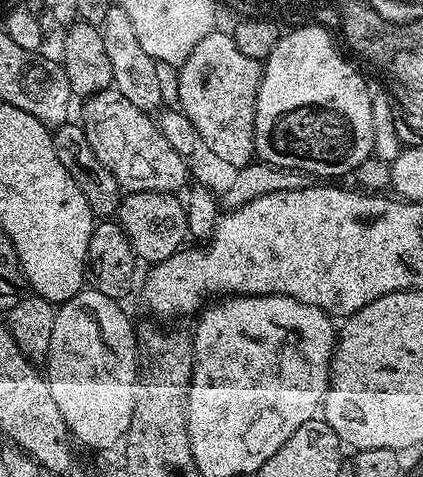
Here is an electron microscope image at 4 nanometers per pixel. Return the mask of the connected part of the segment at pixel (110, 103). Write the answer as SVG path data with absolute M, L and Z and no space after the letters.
M113 87L103 89L100 93L86 98L81 124L89 139L89 147L93 147L93 155L113 171L113 179L117 179L120 190L127 193L141 191L157 191L158 193L174 193L186 190L189 185L189 166L183 155L170 145L159 130L156 118L152 114L141 111L141 107L133 107L125 95L121 95Z

